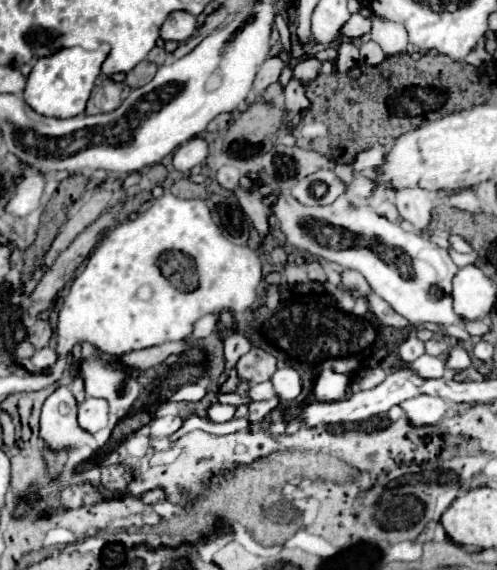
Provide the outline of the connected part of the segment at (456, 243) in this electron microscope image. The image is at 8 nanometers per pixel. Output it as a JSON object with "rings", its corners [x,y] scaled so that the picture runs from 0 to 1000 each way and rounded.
{"rings":[[[905,412],[901,419],[905,419],[905,433],[909,433],[913,440],[922,440],[922,444],[950,444],[950,440],[954,440],[950,430],[946,430],[938,419],[930,419],[926,412]]]}

